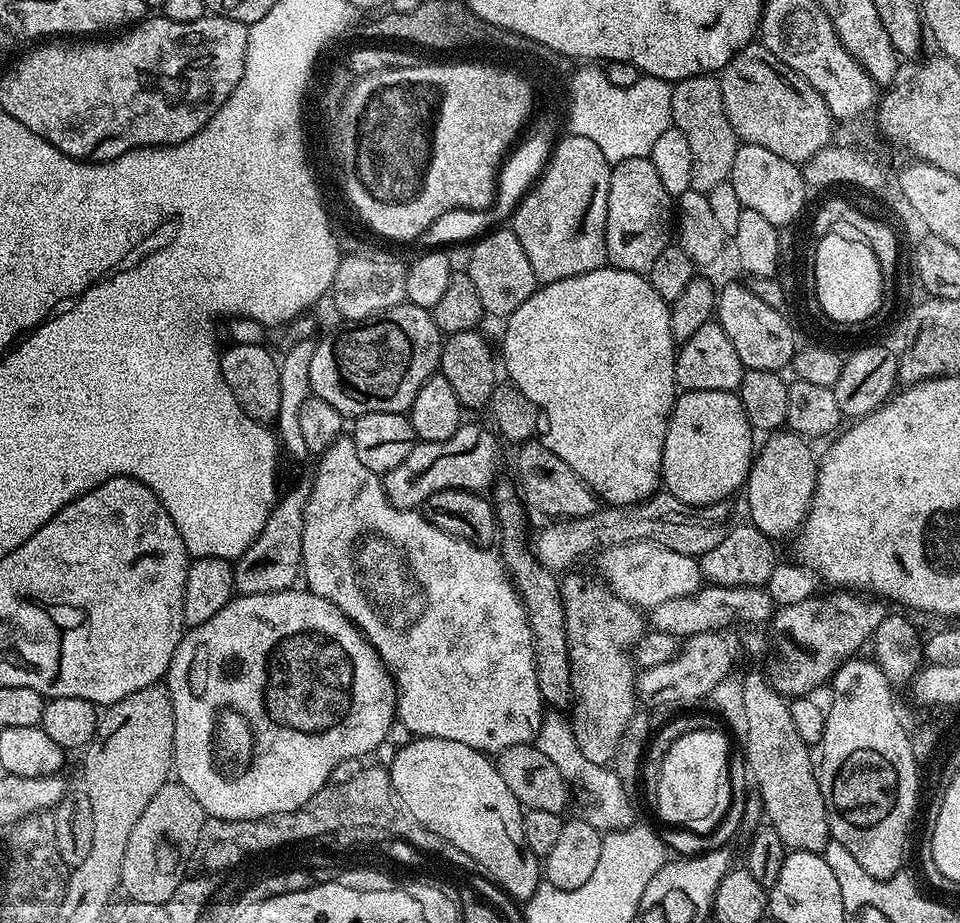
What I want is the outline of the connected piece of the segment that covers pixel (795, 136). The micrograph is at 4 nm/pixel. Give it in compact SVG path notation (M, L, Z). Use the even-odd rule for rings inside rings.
M759 42L747 44L741 52L738 52L728 65L719 73L720 89L722 90L722 102L726 110L726 118L730 118L730 126L734 130L737 141L762 146L786 158L790 162L803 166L812 156L831 145L832 127L834 121L822 94L806 82L786 62L782 62L766 46Z

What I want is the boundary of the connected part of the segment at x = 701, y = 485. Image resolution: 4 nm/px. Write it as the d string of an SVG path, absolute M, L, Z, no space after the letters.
M681 391L672 407L662 450L660 474L663 487L674 498L698 509L727 501L727 496L747 485L754 459L752 436L754 430L736 392Z

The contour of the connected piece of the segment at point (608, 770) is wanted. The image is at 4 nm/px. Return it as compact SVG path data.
M550 710L545 713L544 718L541 720L534 746L540 749L542 754L545 754L546 758L561 771L564 780L569 785L572 785L575 789L577 787L584 792L586 804L584 812L582 812L582 818L590 822L601 834L630 829L637 823L638 816L636 816L629 789L622 786L615 769L607 765L587 761L583 757L582 750L578 749L577 740L574 738L571 723L565 718L563 713L556 710Z

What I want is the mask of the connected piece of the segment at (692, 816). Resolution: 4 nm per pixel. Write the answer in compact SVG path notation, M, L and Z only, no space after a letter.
M694 730L690 734L682 734L674 746L666 754L666 758L660 764L660 777L656 779L654 791L656 791L656 812L662 819L676 830L703 834L712 832L714 826L726 814L726 810L732 801L732 775L728 773L730 763L730 751L728 752L728 740L720 730Z

